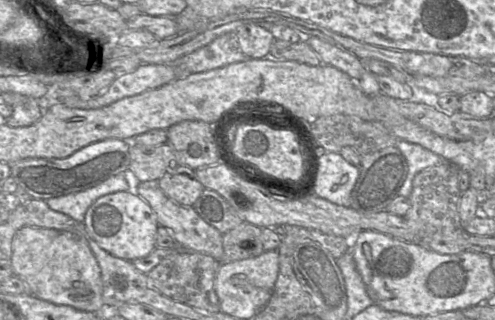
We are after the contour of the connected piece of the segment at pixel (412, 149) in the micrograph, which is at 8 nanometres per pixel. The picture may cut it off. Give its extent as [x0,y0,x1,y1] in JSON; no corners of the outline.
[397,140,447,196]

